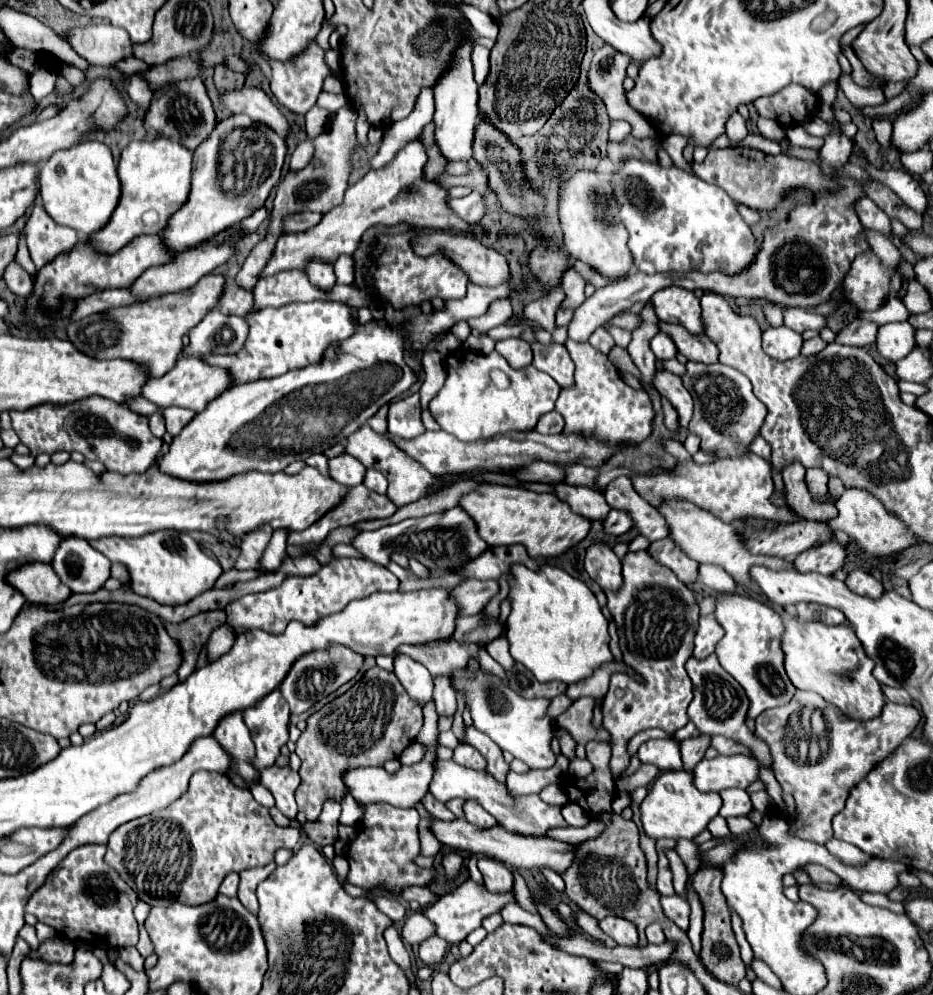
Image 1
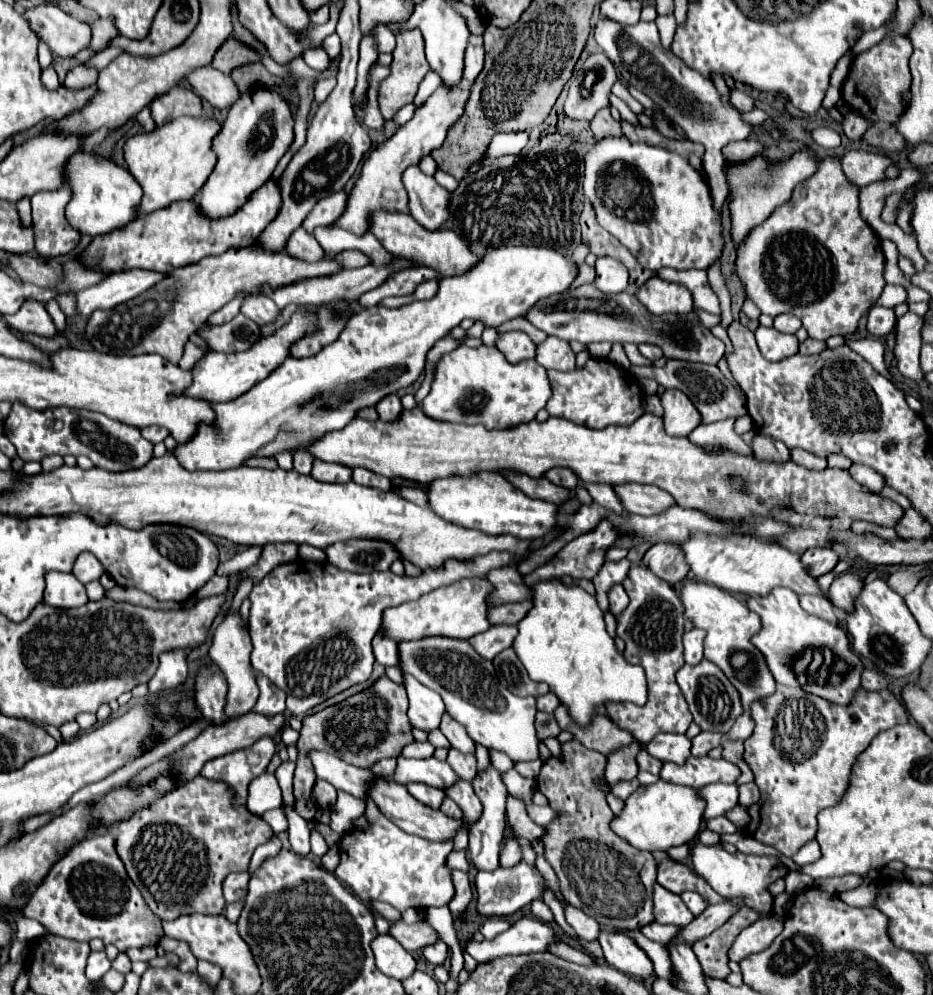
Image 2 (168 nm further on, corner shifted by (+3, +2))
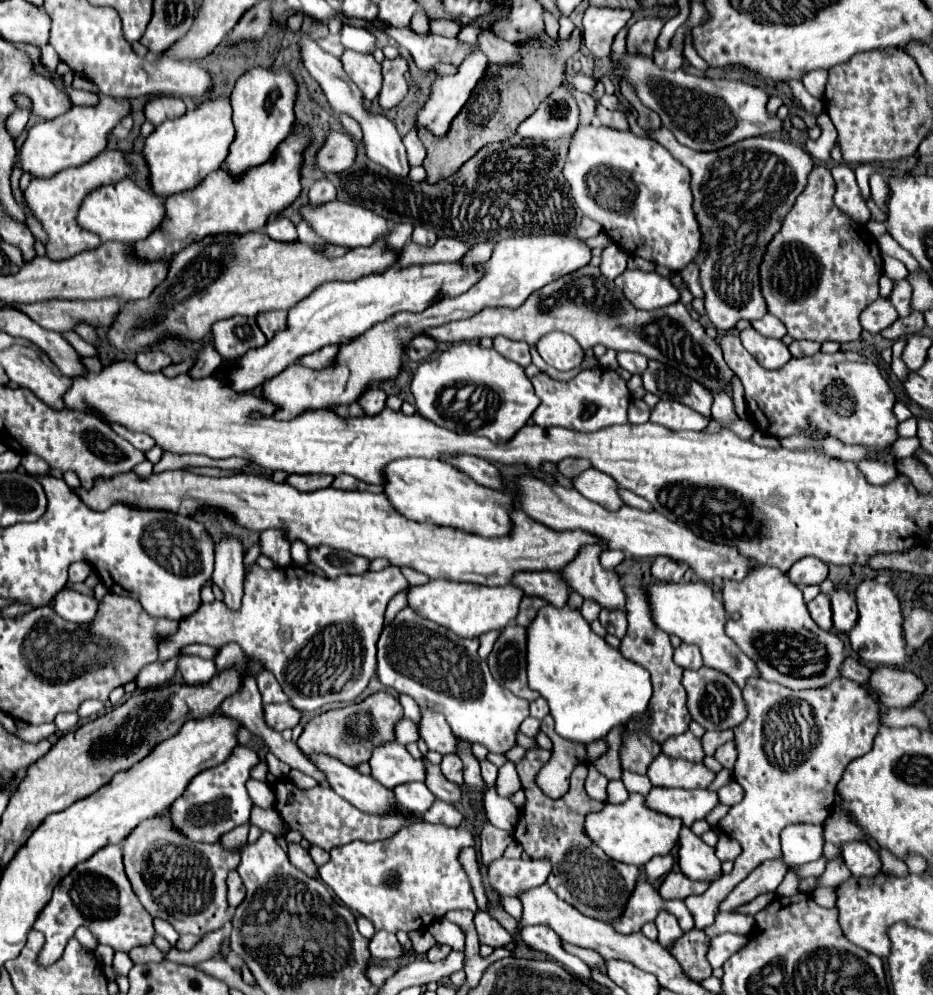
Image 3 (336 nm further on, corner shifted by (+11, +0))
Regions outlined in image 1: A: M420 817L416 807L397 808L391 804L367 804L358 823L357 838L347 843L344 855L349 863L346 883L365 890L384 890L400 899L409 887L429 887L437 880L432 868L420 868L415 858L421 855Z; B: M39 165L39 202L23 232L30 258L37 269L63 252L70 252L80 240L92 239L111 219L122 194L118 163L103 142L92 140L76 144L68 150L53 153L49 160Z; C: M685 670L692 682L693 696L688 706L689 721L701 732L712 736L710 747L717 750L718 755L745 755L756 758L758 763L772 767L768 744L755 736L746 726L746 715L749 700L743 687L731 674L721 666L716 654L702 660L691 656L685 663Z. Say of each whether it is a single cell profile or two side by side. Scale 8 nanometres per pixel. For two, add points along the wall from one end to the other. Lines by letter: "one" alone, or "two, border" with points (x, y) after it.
A: one
B: two, border (39, 202), (52, 219), (59, 224), (72, 227), (82, 239)
C: two, border (712, 737), (719, 734), (742, 743), (751, 751), (754, 757)

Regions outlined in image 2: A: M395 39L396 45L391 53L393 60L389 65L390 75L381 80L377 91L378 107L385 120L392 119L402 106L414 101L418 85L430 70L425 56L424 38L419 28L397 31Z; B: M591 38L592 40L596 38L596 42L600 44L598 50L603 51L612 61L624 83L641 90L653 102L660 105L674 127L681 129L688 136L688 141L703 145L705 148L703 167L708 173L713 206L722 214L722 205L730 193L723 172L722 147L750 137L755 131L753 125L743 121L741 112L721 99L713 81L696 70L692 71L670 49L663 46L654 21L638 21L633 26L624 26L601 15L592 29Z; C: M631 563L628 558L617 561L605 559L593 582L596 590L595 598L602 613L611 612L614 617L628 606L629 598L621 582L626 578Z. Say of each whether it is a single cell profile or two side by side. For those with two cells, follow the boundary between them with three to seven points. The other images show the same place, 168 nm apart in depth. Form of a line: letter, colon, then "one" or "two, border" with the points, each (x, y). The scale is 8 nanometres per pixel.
A: one
B: one
C: two, border (620, 583), (614, 583), (607, 590), (606, 596), (609, 610)

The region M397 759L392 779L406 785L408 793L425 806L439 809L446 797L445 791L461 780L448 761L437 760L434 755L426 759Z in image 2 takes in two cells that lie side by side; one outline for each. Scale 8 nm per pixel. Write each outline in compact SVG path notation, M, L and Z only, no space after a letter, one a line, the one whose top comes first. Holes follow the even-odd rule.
M434 755L426 759L397 759L398 765L392 779L402 785L422 783L446 791L461 780L448 761L437 760Z
M422 783L408 784L406 785L406 789L418 802L423 802L425 806L435 809L440 808L442 801L444 801L444 797L446 797L445 791Z

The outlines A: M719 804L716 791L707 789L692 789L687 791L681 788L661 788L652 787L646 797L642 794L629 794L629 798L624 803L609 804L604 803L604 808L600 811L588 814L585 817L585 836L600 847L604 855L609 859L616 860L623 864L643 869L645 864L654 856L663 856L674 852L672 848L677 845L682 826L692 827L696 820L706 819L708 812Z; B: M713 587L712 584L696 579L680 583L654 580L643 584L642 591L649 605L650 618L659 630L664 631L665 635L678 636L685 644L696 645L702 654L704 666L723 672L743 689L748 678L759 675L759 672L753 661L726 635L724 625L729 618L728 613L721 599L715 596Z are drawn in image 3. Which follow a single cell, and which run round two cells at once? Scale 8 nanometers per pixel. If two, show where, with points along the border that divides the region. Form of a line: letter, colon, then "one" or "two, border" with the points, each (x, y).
A: two, border (645, 797), (644, 805), (646, 807), (678, 818), (683, 824)
B: one

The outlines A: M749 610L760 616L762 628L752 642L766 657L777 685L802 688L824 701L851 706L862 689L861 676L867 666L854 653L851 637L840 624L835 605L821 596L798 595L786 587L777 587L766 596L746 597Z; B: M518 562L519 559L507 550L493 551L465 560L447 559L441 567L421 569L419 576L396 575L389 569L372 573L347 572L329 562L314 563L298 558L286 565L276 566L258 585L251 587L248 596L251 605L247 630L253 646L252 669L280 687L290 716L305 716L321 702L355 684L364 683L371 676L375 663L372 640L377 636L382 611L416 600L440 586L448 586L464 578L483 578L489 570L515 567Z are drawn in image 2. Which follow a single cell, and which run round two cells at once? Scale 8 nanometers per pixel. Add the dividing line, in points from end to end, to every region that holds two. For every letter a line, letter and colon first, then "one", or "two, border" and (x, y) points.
A: two, border (799, 595), (799, 604), (808, 613), (831, 623), (839, 623)
B: one

